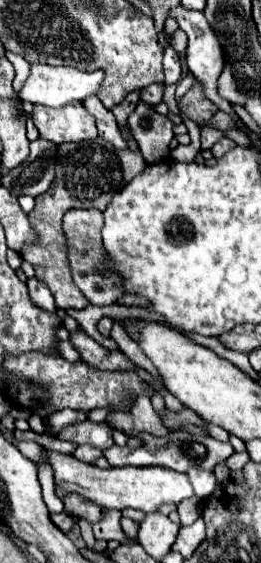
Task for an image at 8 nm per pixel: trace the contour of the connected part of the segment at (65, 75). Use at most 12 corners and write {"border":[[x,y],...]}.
{"border":[[31,65],[21,101],[65,107],[97,95],[103,71]]}

